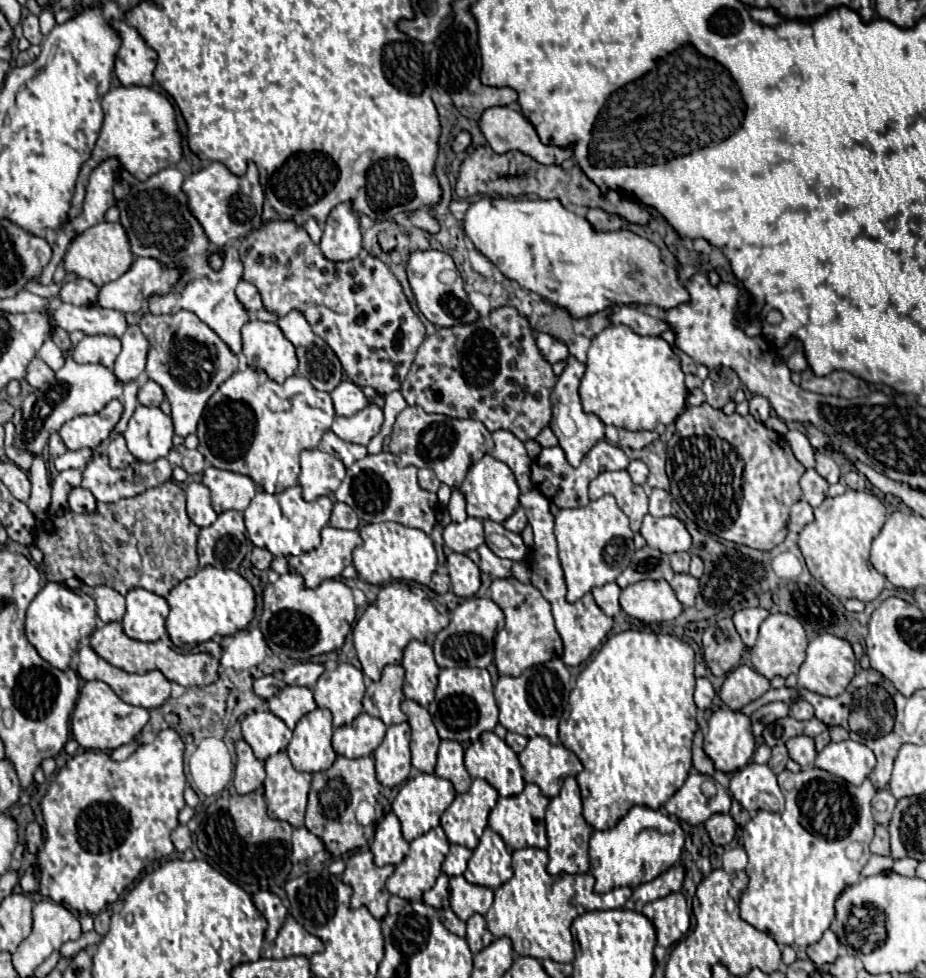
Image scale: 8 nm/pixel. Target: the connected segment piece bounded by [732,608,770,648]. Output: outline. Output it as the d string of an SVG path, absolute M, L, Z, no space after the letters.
M744 608L744 610L738 610L732 620L734 620L734 626L738 630L738 634L742 636L742 642L752 648L756 638L758 638L758 628L760 624L768 618L770 612L766 612L764 608Z

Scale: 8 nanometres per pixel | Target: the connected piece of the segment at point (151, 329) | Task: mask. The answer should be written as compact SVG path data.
M180 310L170 316L144 314L140 320L140 328L150 340L146 374L162 386L172 406L176 434L182 438L186 438L188 434L196 434L198 420L202 418L208 398L218 390L220 382L224 382L238 370L236 354L232 354L228 346L218 338L218 334L190 310Z

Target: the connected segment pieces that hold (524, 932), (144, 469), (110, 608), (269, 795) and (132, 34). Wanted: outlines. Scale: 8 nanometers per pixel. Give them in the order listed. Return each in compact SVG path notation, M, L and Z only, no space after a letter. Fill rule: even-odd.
M538 848L516 850L512 854L514 876L504 882L494 892L494 904L484 916L488 930L494 936L506 936L514 944L514 952L520 956L532 956L538 960L556 960L572 962L574 960L574 938L570 926L576 916L588 910L610 910L616 908L612 894L594 892L592 874L558 874L552 876L546 872L548 852Z
M102 454L102 456L96 456L88 462L88 466L84 468L84 478L82 478L82 486L88 488L96 500L100 502L116 502L120 498L126 498L126 496L134 496L134 494L140 494L148 488L154 488L154 486L160 486L164 482L168 482L172 478L172 464L166 460L166 458L158 458L156 462L136 462L134 464L134 470L132 468L110 468L108 464L108 456Z
M110 586L94 588L94 602L98 608L98 616L102 622L120 622L126 610L126 600L122 594L112 590Z
M278 752L266 760L264 796L268 814L290 822L294 828L304 824L304 810L308 800L312 776L294 770L286 752Z
M112 20L112 26L120 32L122 46L114 64L114 74L122 86L152 86L154 68L158 54L140 38L136 28L126 26L124 22Z

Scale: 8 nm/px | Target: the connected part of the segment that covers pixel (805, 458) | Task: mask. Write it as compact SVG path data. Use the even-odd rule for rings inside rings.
M788 430L786 432L786 440L796 456L796 460L804 466L804 468L814 468L814 448L810 446L808 438L804 432L800 430Z

